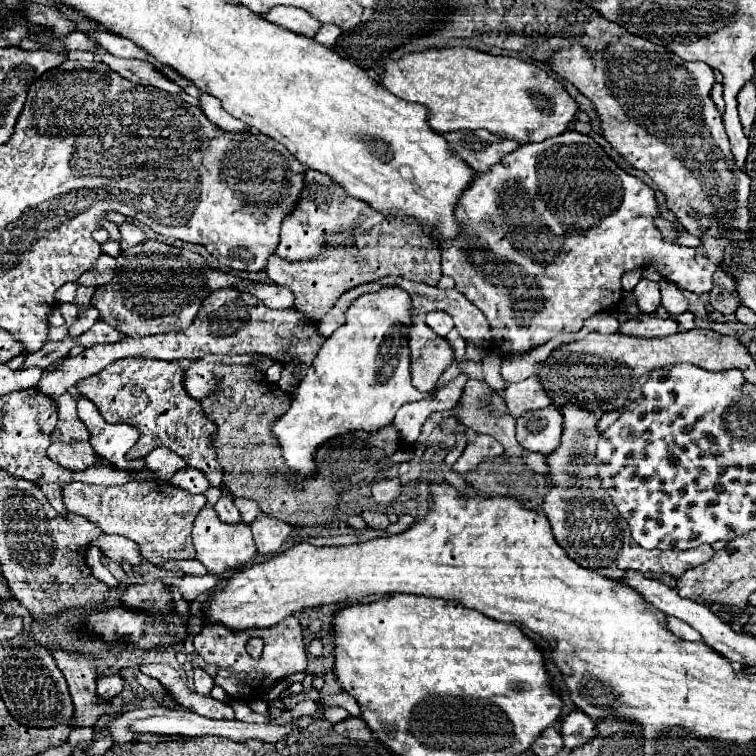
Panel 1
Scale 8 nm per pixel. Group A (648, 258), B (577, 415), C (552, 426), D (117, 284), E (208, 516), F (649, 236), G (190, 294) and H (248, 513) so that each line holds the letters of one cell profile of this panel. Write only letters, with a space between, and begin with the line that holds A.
A F
B
C
D G
E
H

